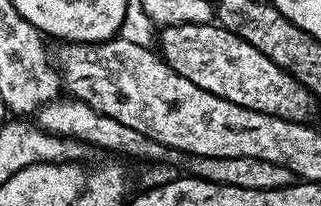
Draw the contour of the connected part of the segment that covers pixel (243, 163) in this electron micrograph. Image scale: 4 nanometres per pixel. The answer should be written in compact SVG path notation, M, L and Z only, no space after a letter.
M59 98L50 101L36 112L36 124L50 134L62 138L74 138L87 146L102 150L110 150L124 156L130 156L145 163L167 163L175 166L185 175L204 179L206 182L218 183L221 186L248 188L249 190L279 190L297 183L296 175L288 168L271 164L264 160L251 157L204 157L195 154L179 152L178 149L168 148L159 141L144 136L134 128L125 127L110 116L99 114L88 104L75 98Z

